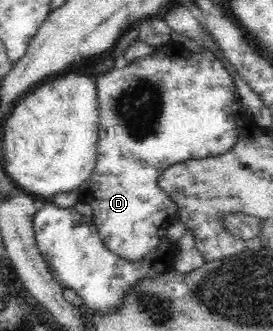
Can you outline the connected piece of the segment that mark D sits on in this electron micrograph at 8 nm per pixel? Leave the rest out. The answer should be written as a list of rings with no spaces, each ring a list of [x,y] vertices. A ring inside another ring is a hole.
[[[170,42],[167,45],[155,48],[152,56],[143,57],[141,60],[135,60],[131,64],[127,64],[123,68],[115,67],[101,76],[96,76],[96,89],[98,90],[98,143],[97,143],[97,158],[91,178],[87,180],[79,189],[80,199],[83,202],[88,202],[92,208],[92,217],[98,228],[99,236],[103,244],[113,254],[121,258],[137,262],[143,259],[159,244],[159,238],[166,234],[167,228],[177,220],[177,205],[174,200],[163,193],[159,188],[159,176],[171,165],[183,162],[189,159],[204,159],[214,156],[223,155],[224,152],[231,150],[231,147],[238,141],[241,131],[246,131],[247,127],[252,127],[253,121],[250,121],[248,114],[244,111],[243,103],[238,97],[237,88],[230,72],[226,71],[226,64],[217,59],[215,54],[207,49],[202,49],[199,53],[193,53],[180,43]]]

